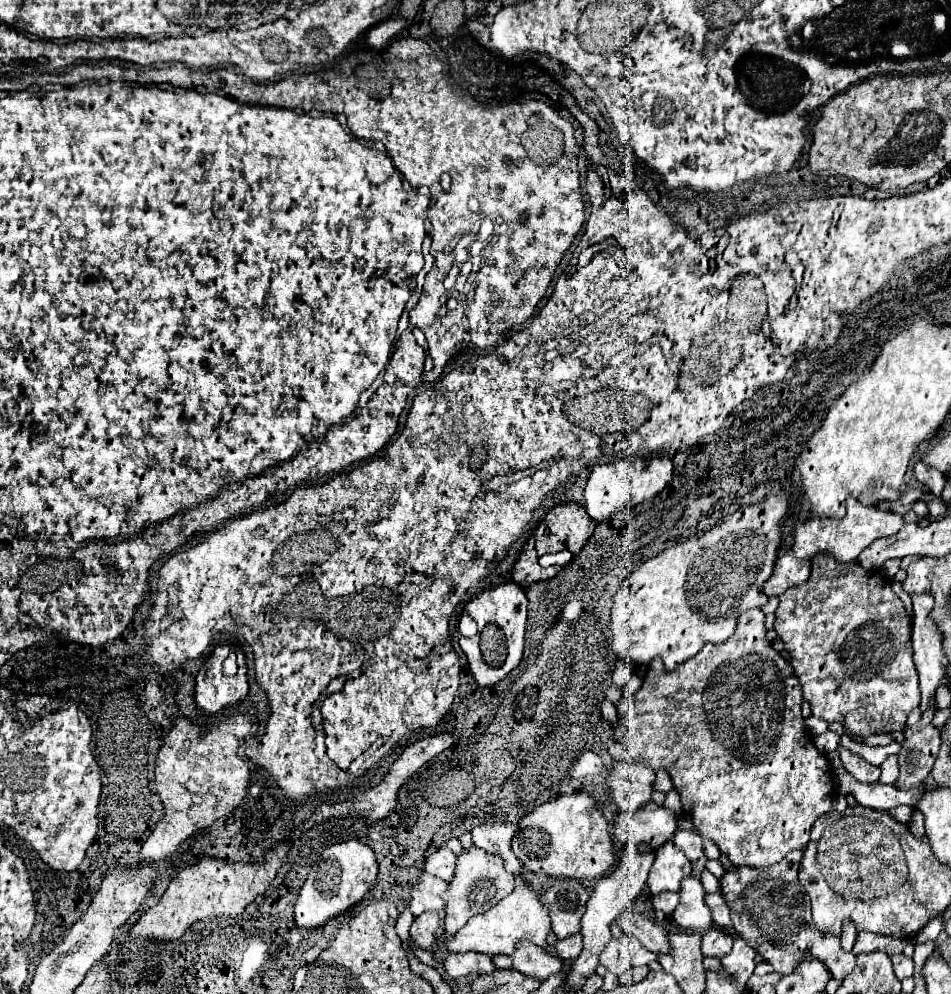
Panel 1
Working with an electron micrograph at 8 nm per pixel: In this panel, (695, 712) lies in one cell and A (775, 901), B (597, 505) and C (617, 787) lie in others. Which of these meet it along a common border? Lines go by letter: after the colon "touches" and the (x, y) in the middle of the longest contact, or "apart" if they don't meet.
A: touches (769, 865)
B: apart
C: touches (637, 761)

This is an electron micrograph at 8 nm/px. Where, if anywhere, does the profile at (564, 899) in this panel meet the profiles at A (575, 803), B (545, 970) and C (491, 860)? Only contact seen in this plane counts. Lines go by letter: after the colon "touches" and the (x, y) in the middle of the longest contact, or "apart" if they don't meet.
A: touches (567, 877)
B: apart
C: apart

